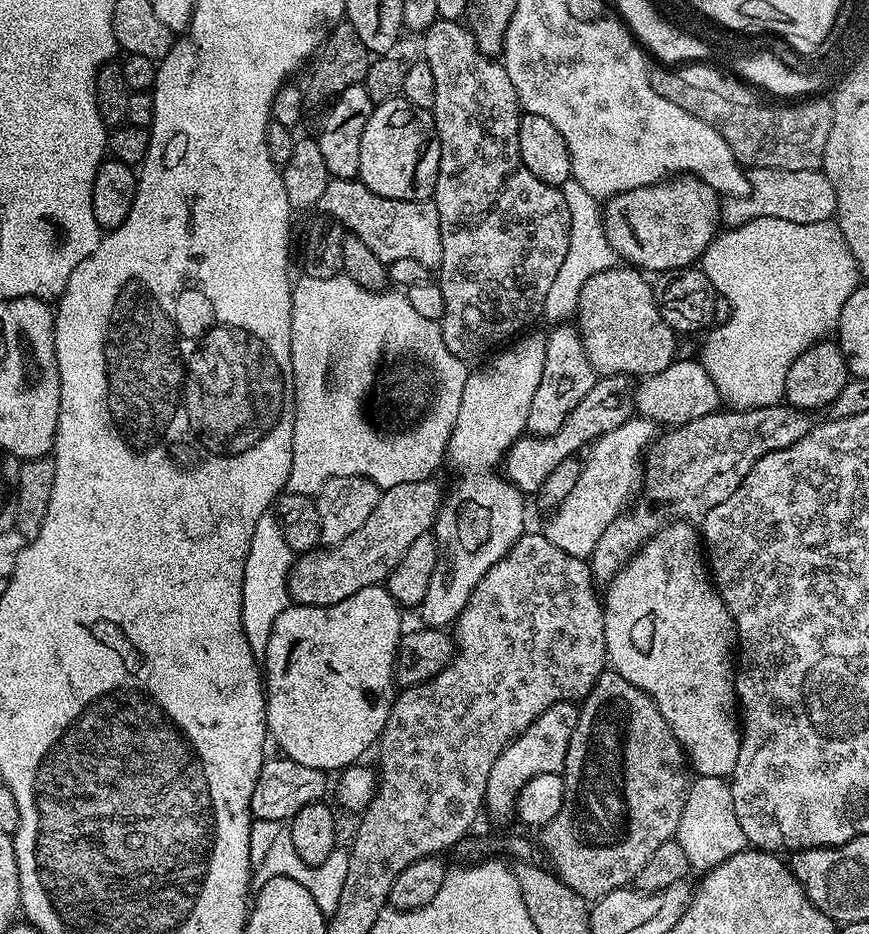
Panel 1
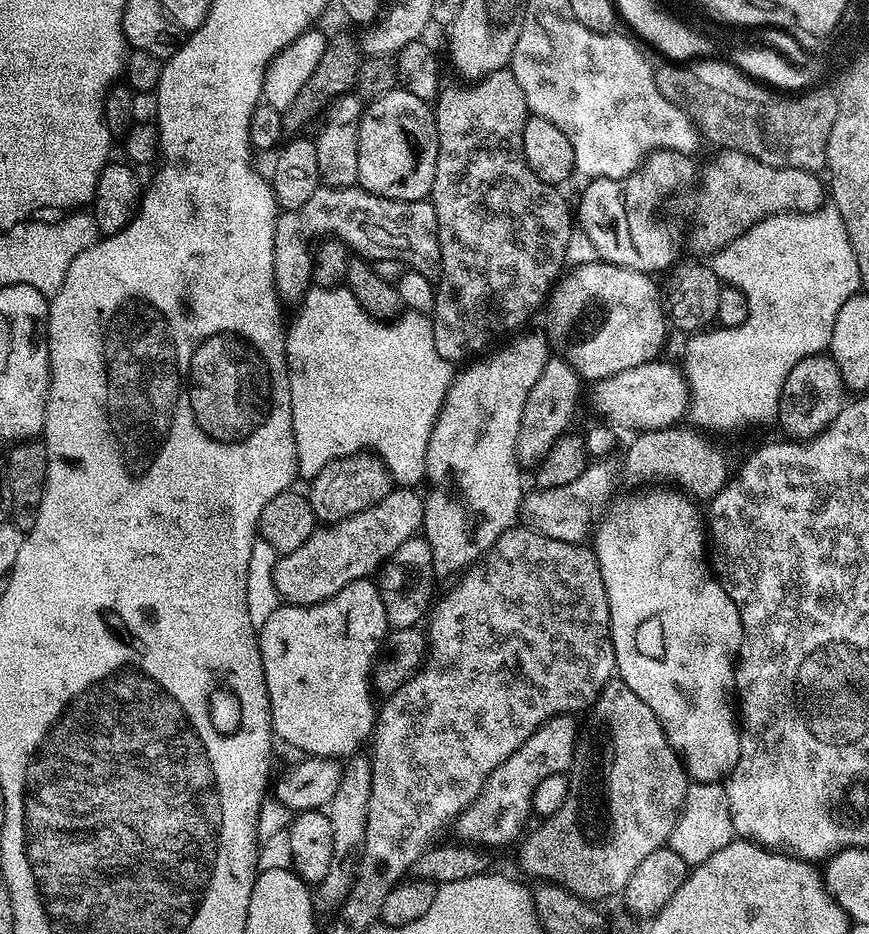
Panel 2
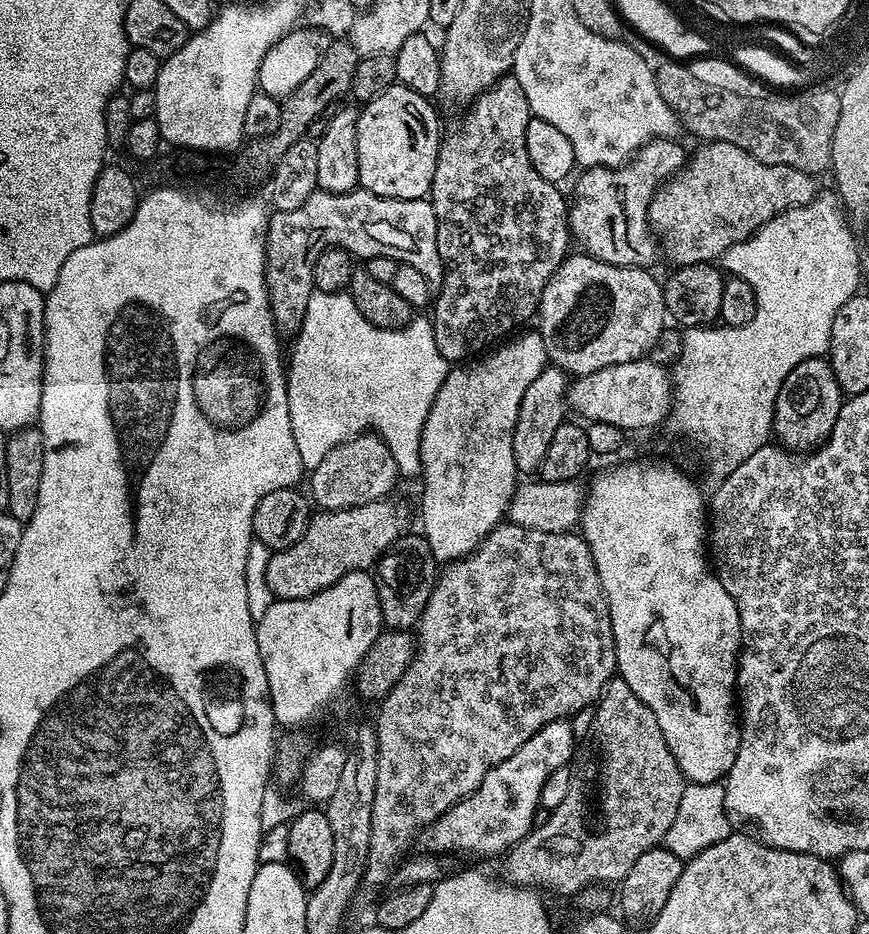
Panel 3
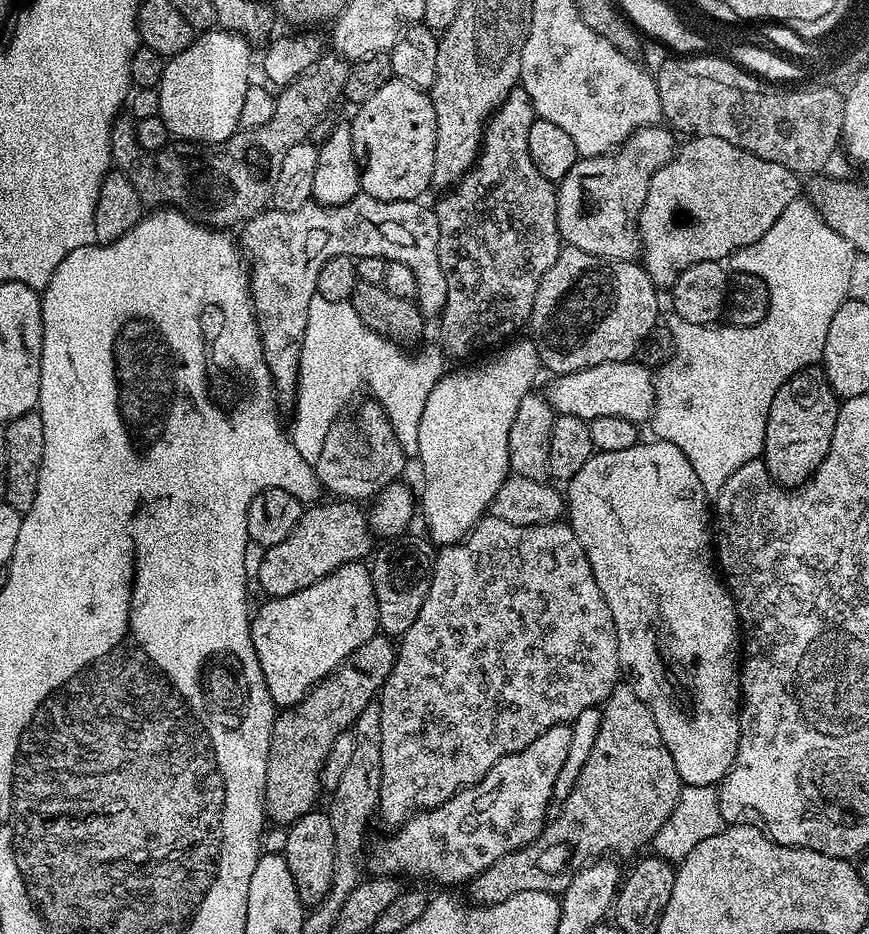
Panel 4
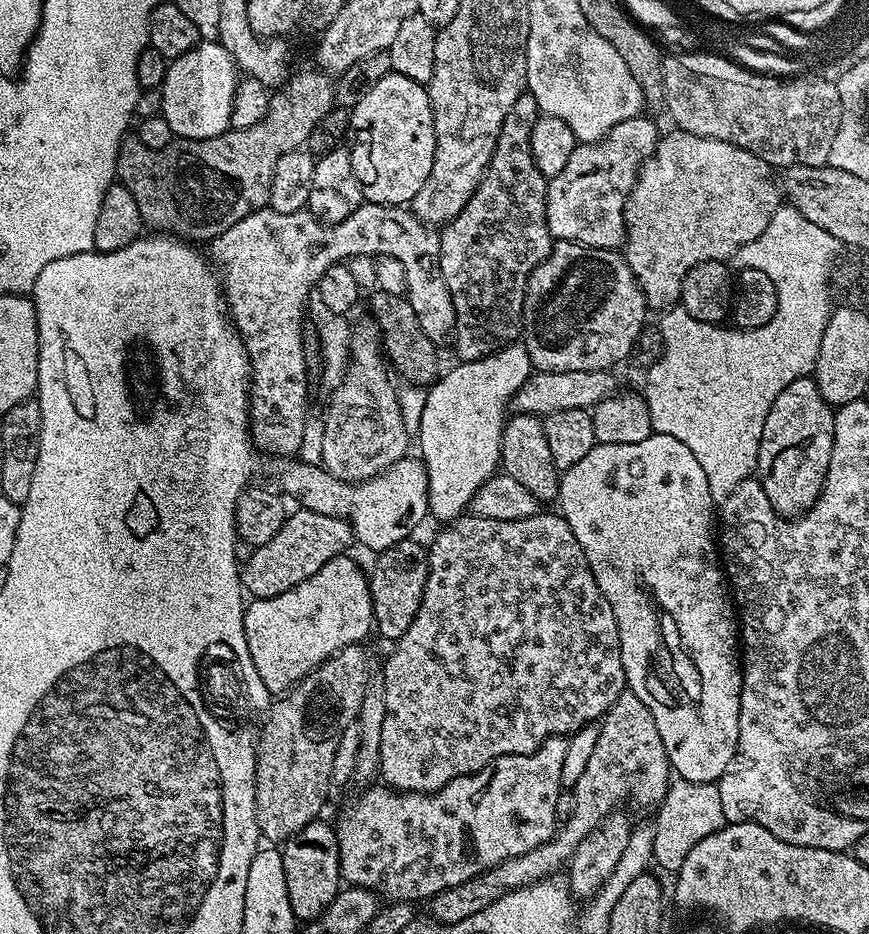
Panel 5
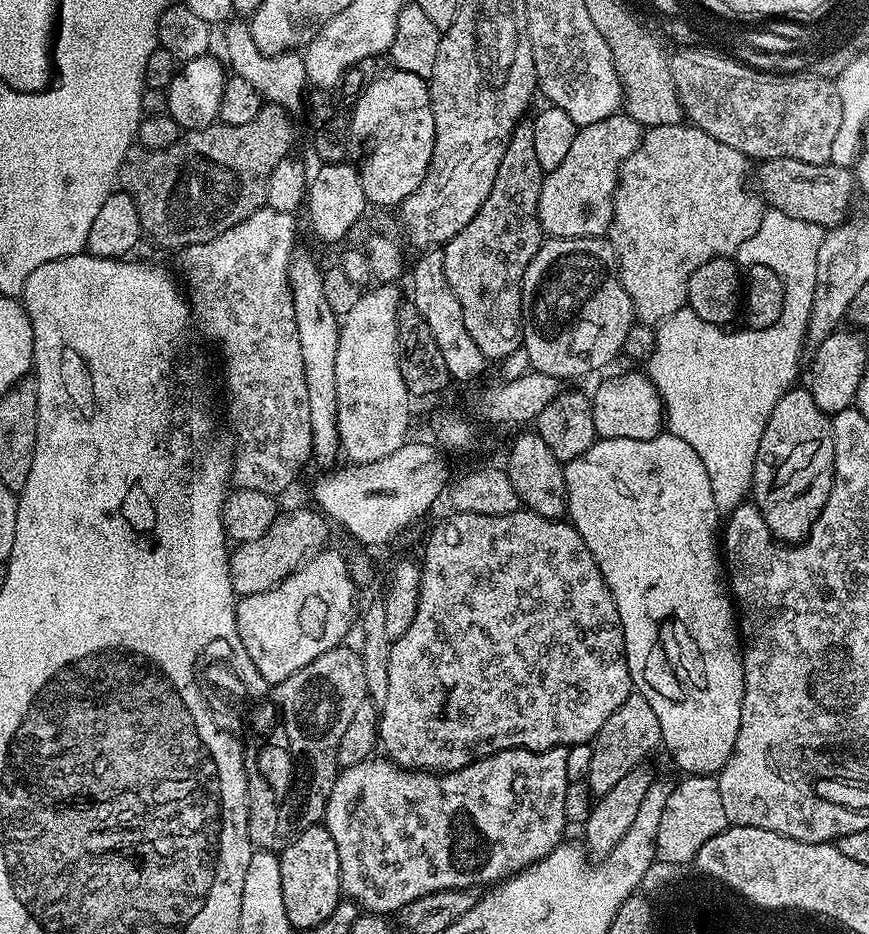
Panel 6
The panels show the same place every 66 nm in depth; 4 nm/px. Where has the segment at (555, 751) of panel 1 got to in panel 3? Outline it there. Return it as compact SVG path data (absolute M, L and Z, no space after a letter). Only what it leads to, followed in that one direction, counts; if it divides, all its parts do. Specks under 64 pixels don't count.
M571 719L555 720L542 726L542 730L538 730L534 738L522 742L522 746L518 746L506 762L498 762L498 766L490 769L482 778L478 790L460 800L427 828L422 836L422 840L428 843L427 851L497 857L507 853L537 823L536 812L541 811L540 795L542 786L546 786L546 778L550 778L554 770L568 768L573 763L577 748L578 737L572 729Z

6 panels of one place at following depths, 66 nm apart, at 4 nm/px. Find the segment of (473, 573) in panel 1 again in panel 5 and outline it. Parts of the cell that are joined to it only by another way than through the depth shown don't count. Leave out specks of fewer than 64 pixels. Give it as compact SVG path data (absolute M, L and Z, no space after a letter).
M523 342L509 344L507 348L501 348L480 360L466 360L457 365L457 368L452 368L449 372L447 369L440 379L427 389L418 429L418 456L423 460L424 469L428 472L428 511L431 519L440 520L439 522L451 522L465 515L474 494L478 494L478 490L490 477L497 475L501 467L502 434L510 405L516 391L527 382L534 371L530 354Z

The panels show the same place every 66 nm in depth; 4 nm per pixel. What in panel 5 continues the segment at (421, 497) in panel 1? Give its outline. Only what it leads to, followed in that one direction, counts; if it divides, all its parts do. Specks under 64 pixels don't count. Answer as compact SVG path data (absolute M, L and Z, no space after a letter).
M297 507L297 512L285 515L282 530L274 534L270 542L261 548L252 548L252 557L242 564L242 587L249 597L265 600L278 594L286 594L294 586L306 582L330 558L345 555L348 543L353 543L352 525L348 521L330 514L314 514L314 510Z

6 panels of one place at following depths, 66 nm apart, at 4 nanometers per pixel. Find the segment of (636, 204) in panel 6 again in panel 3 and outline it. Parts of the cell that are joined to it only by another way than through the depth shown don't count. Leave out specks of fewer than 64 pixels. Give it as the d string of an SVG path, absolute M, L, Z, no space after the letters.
M704 142L696 153L687 157L686 163L671 180L665 180L652 195L648 207L648 225L658 241L659 247L673 260L673 265L706 264L716 262L724 251L746 238L750 238L766 222L788 208L801 208L817 199L816 184L809 173L794 170L790 166L767 164L754 154L746 154L730 142Z

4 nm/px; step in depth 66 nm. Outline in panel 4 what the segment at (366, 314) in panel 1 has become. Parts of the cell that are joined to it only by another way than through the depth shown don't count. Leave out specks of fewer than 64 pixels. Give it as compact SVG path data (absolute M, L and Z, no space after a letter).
M318 295L310 298L310 310L306 314L306 334L302 338L300 351L298 382L294 397L296 413L292 416L292 428L290 424L294 450L298 450L298 454L302 454L302 458L306 458L308 464L315 465L318 454L322 454L322 442L326 442L328 429L337 423L339 416L336 415L355 398L356 391L365 384L372 395L369 397L379 404L388 416L388 421L392 424L394 434L405 453L415 454L418 450L418 422L422 418L422 406L426 406L430 390L446 371L445 357L440 356L420 354L416 359L416 368L412 368L409 353L402 350L401 345L374 334L370 326L366 326L366 322L358 318L354 306L349 301L329 302Z

